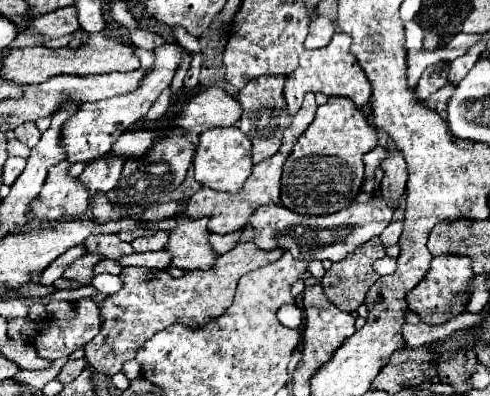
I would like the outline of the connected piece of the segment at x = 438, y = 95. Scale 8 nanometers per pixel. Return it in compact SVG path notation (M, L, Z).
M444 85L442 89L438 89L430 99L426 99L424 101L424 105L426 107L432 107L432 109L436 109L438 113L442 113L442 117L446 119L446 103L448 103L448 99L452 97L452 91L454 91L454 85Z

